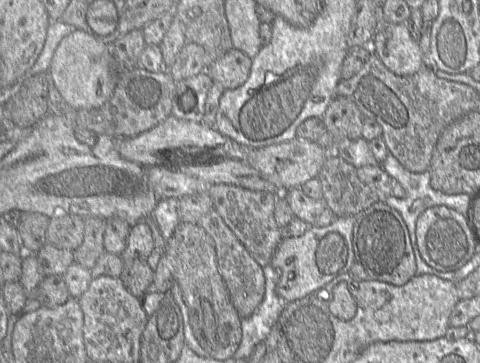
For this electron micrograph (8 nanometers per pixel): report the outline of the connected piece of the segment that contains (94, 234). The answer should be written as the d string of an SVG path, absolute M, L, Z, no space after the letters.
M97 217L86 218L84 223L84 239L74 251L75 263L91 270L104 250L104 234L107 220Z

